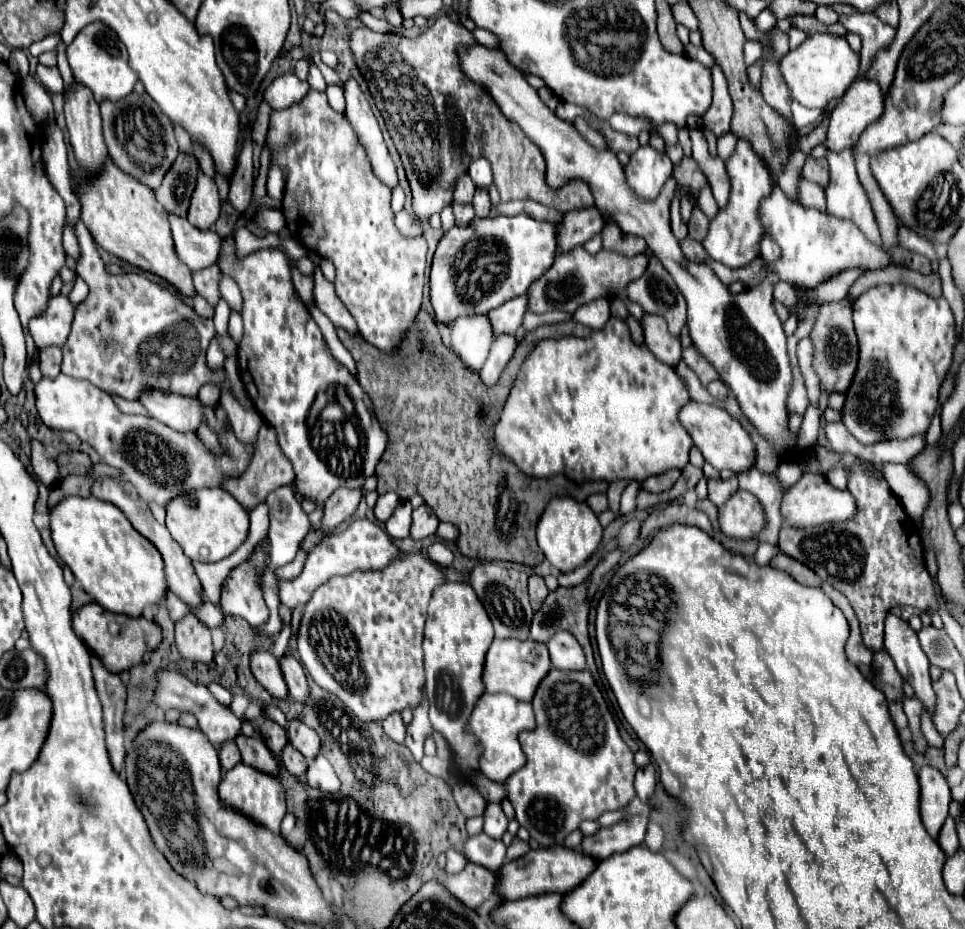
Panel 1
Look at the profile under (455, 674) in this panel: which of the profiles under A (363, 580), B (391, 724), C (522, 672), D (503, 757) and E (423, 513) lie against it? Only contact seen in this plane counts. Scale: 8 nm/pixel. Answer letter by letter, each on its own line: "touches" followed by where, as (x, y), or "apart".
A: touches (424, 631)
B: apart
C: touches (483, 666)
D: touches (472, 734)
E: apart

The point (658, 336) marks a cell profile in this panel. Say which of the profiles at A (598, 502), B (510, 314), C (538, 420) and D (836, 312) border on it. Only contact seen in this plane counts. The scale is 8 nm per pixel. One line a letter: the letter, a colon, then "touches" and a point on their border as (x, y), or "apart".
A: apart
B: apart
C: touches (656, 357)
D: apart

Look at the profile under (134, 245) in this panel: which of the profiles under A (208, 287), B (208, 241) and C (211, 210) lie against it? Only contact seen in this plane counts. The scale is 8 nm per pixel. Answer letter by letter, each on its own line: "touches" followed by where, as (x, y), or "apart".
A: touches (192, 282)
B: touches (173, 245)
C: apart

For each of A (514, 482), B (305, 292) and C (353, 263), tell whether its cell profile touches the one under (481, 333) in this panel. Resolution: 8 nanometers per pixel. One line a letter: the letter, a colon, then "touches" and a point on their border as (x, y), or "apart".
A: touches (463, 362)
B: apart
C: apart

